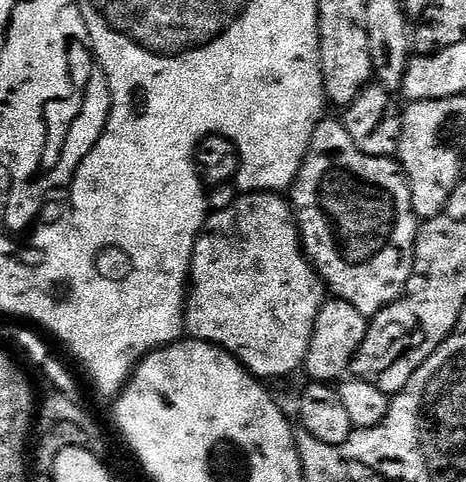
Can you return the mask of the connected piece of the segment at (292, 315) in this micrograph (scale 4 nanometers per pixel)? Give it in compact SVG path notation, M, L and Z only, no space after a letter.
M240 194L227 209L214 212L208 218L203 231L199 235L199 240L195 243L195 252L191 258L191 276L189 279L189 290L185 300L185 331L192 339L202 339L205 343L213 343L216 347L223 348L224 351L235 356L252 375L260 380L279 379L282 375L291 375L295 370L302 368L307 361L309 353L309 341L313 337L313 329L317 317L321 313L323 304L329 298L329 288L323 281L323 276L319 274L314 262L303 252L305 240L299 232L299 224L295 218L292 204L288 202L282 194Z

